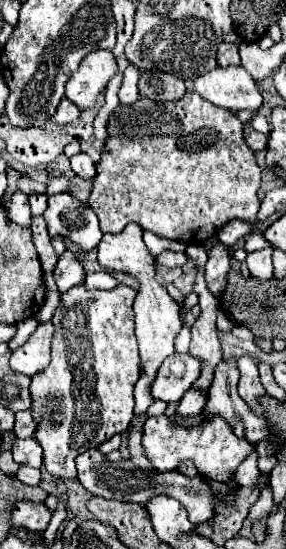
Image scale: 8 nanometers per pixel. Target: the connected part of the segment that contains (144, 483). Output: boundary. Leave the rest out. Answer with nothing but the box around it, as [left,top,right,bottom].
[76,448,216,524]

